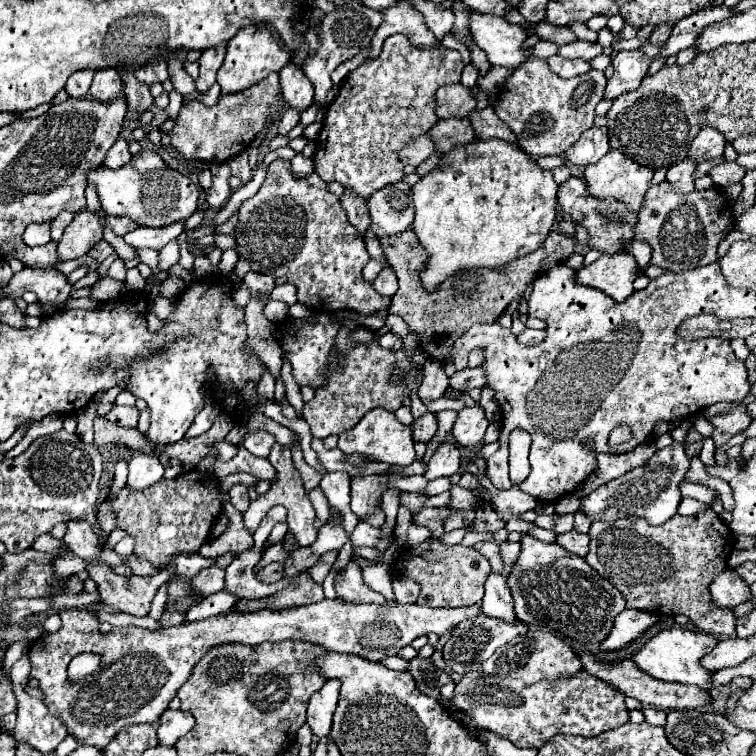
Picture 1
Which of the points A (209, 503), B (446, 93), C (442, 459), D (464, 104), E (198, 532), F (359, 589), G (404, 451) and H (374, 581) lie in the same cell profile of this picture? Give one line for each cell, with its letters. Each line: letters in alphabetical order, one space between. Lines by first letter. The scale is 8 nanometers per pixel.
A E
B D
C
F
G
H

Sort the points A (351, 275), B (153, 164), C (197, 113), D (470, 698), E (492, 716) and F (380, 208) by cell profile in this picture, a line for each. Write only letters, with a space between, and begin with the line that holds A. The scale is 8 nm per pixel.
A
B
C
D E
F

